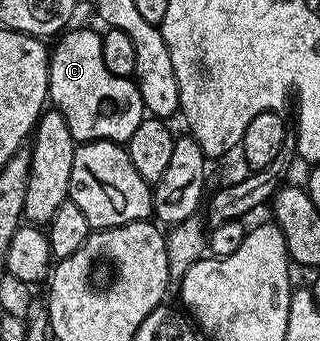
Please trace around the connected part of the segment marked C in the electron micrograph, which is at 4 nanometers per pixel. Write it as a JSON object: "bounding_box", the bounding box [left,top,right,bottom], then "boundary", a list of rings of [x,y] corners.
{"bounding_box":[49,29,144,144],"boundary":[[[67,29],[53,44],[50,50],[50,88],[49,101],[53,109],[58,110],[68,123],[68,132],[72,132],[75,143],[116,142],[126,144],[130,141],[136,128],[140,127],[144,117],[142,97],[138,83],[133,77],[121,78],[108,70],[104,64],[102,34],[94,30]]]}

